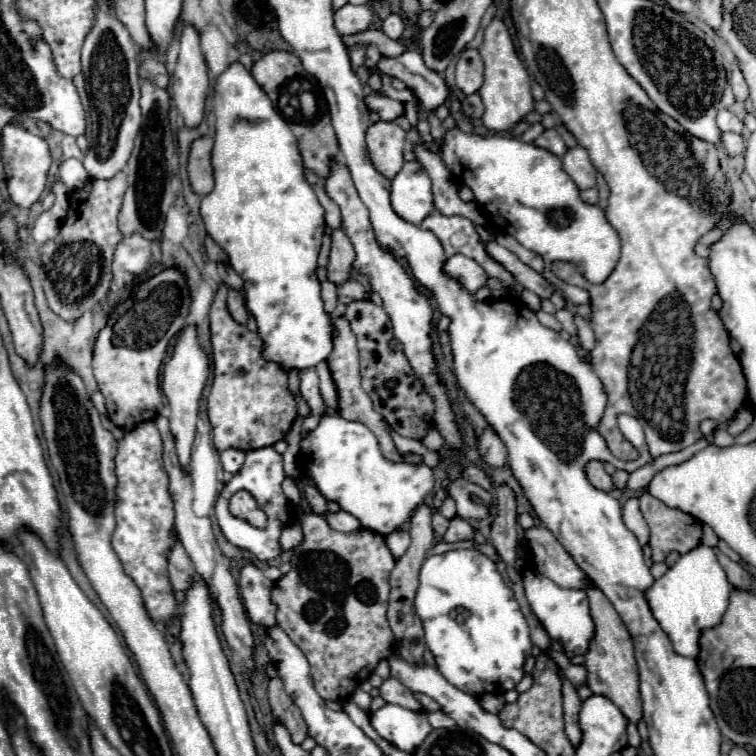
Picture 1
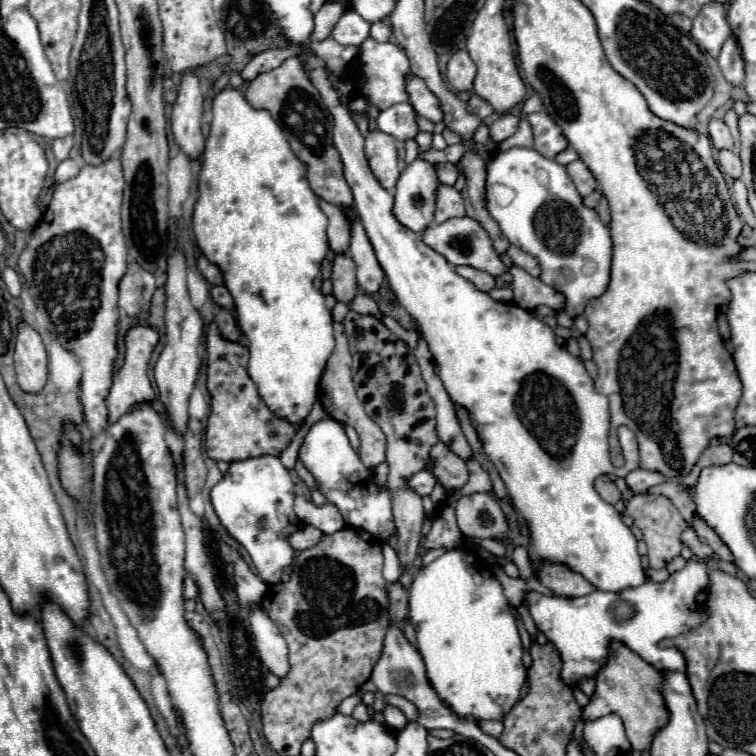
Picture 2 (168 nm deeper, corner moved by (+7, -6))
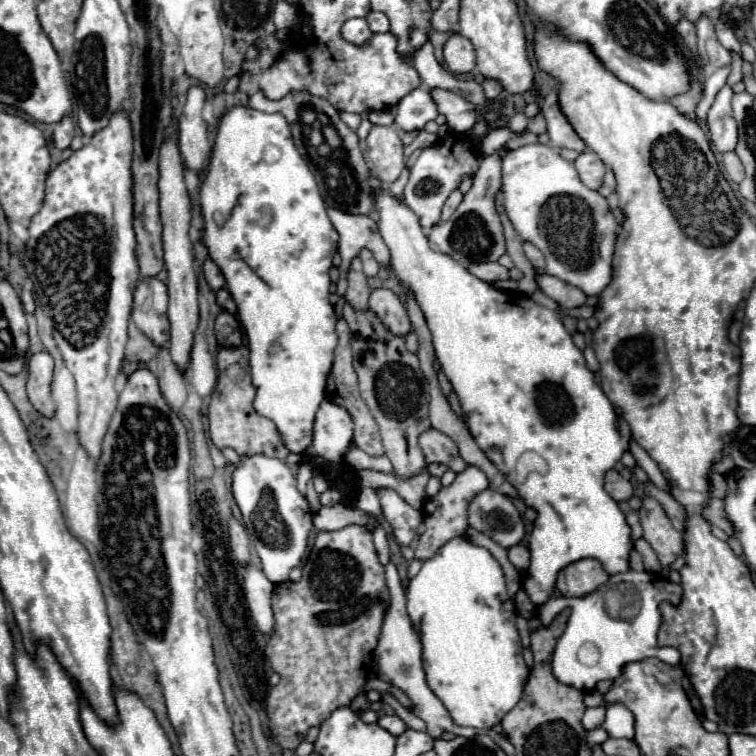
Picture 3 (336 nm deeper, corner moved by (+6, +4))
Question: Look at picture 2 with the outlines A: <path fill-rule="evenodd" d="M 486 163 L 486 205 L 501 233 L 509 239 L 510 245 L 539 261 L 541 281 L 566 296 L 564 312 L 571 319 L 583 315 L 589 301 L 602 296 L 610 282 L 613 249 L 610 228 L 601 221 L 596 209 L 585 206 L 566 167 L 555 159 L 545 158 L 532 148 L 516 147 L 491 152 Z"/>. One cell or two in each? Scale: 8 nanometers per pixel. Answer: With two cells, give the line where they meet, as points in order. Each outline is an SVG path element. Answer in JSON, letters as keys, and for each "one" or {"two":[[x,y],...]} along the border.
{"A":"one"}

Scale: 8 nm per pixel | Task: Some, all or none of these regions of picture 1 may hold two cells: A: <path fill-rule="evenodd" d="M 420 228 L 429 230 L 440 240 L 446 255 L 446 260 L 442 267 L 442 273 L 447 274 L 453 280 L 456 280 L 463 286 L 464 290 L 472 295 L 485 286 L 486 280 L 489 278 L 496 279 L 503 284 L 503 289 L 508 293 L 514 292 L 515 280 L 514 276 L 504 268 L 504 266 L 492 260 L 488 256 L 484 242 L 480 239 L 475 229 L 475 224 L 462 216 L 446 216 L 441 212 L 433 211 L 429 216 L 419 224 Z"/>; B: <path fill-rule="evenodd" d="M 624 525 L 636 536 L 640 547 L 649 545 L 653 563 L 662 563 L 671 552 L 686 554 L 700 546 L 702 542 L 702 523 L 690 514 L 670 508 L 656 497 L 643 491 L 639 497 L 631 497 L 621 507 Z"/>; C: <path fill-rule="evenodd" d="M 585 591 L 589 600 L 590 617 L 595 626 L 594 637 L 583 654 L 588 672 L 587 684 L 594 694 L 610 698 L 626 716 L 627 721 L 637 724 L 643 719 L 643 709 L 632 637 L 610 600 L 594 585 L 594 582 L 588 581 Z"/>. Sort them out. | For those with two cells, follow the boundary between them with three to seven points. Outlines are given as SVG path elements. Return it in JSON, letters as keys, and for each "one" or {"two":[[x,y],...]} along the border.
{"A":{"two":[[446,257],[458,252],[471,257],[488,276]]},"B":{"two":[[639,497],[638,507],[648,529],[649,544]]},"C":"one"}

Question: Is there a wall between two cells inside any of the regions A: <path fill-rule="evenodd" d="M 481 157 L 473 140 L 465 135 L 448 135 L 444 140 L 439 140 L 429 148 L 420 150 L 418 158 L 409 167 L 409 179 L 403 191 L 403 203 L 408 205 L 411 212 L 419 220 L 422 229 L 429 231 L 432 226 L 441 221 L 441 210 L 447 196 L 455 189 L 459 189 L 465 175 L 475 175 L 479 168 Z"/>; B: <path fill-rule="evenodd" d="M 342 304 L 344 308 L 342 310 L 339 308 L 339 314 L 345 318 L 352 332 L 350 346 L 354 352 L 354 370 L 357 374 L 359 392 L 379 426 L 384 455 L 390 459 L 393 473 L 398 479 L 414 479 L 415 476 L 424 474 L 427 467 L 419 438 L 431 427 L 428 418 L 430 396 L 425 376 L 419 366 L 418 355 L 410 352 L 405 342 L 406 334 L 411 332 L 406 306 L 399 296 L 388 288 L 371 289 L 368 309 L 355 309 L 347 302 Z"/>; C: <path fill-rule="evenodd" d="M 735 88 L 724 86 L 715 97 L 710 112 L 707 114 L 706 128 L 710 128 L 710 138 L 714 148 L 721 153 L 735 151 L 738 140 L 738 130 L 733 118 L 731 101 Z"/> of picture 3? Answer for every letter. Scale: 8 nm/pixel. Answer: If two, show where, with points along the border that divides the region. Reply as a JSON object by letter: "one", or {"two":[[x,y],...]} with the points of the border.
{"A":"one","B":{"two":[[368,309],[391,331],[404,337]]},"C":"one"}

